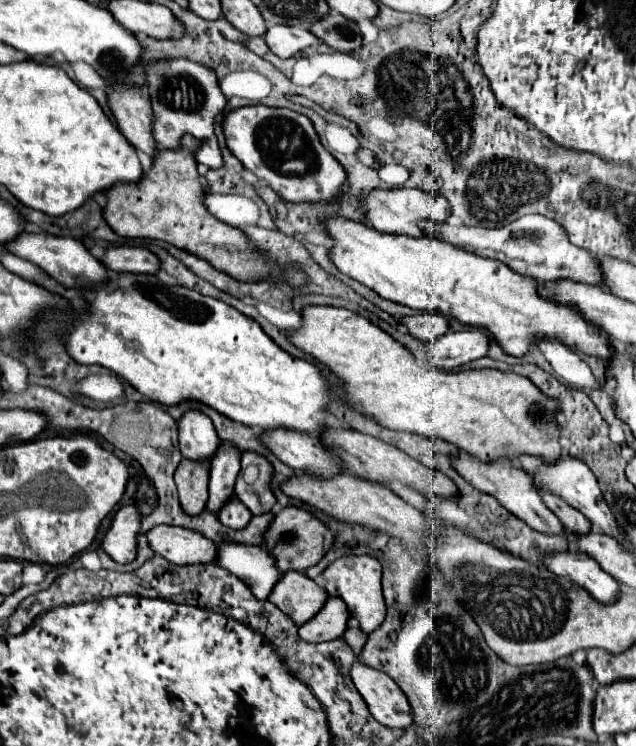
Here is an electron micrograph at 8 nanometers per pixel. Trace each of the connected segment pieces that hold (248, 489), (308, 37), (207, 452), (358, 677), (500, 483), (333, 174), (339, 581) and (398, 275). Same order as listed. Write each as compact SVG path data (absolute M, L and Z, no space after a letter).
M244 453L242 455L242 469L246 469L248 465L256 465L258 467L258 479L252 485L246 485L242 471L236 479L236 497L250 509L250 513L254 515L262 515L262 513L270 513L272 507L276 505L276 497L270 491L270 481L272 481L272 465L256 453Z
M276 25L270 27L264 35L270 51L274 55L278 55L280 59L290 59L296 57L298 53L302 53L304 49L312 47L318 43L318 37L314 33L308 33L302 27L284 27L284 25Z
M188 411L180 421L180 451L190 461L212 461L218 447L220 437L216 435L216 429L200 411Z
M354 661L350 677L378 723L400 729L410 727L412 709L408 705L408 699L386 673Z
M450 455L450 461L452 461L452 467L470 483L474 485L476 489L496 497L508 511L512 511L516 517L524 519L532 529L536 531L542 531L542 533L548 533L548 535L558 535L562 533L562 525L558 521L558 517L544 505L544 501L540 499L532 479L528 477L528 473L524 473L522 469L514 467L510 463L508 457L500 457L496 461L486 461L486 463L476 463L476 461L470 461L462 455Z
M250 105L232 109L222 123L232 155L286 201L330 201L346 181L342 165L322 147L308 117L290 109Z
M348 555L336 559L332 565L328 565L322 573L326 579L326 593L330 597L340 597L350 613L360 621L360 627L364 633L372 633L384 619L386 619L386 605L382 597L382 565L370 555Z
M326 217L322 223L328 237L334 241L328 249L328 257L336 269L374 289L384 299L488 329L498 339L500 347L514 357L526 355L538 337L552 337L586 355L596 355L604 361L610 359L608 337L604 333L590 333L592 325L582 321L580 313L570 311L566 305L544 301L536 295L540 283L512 273L504 263L456 249L432 237L380 233L344 217Z

